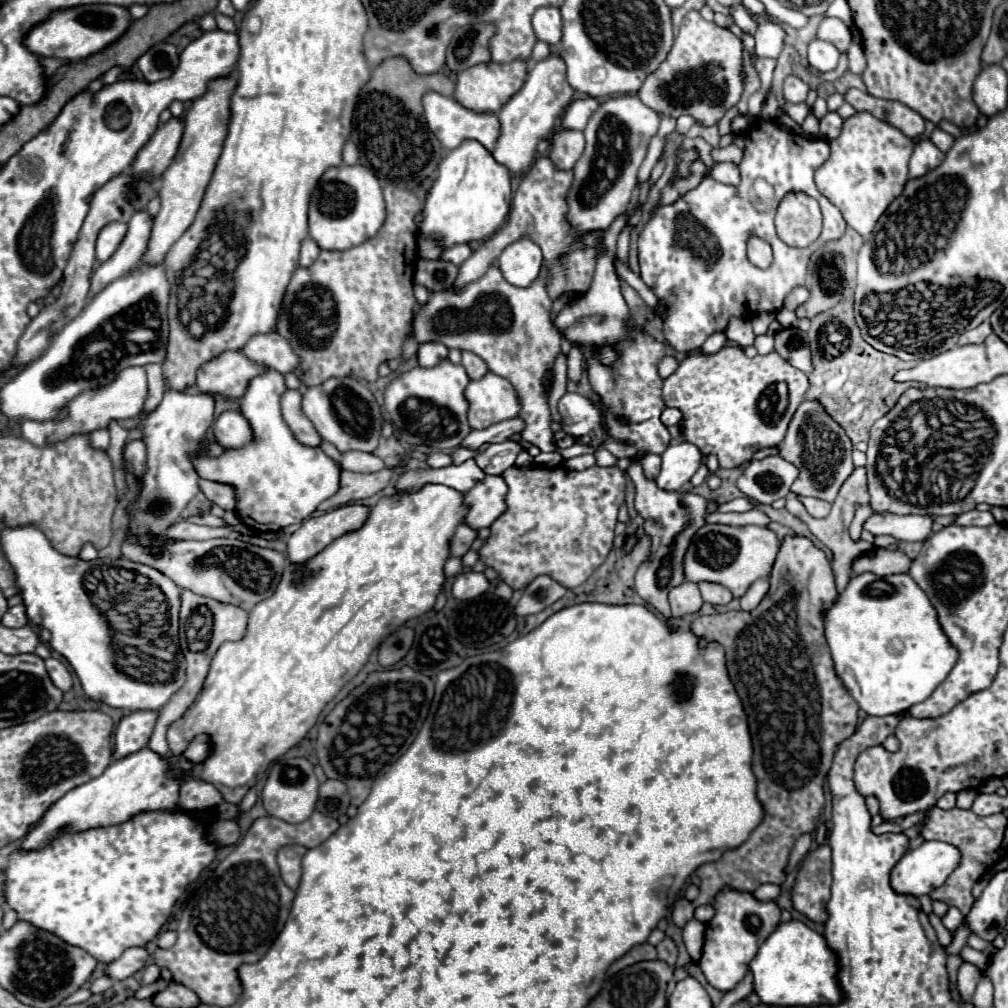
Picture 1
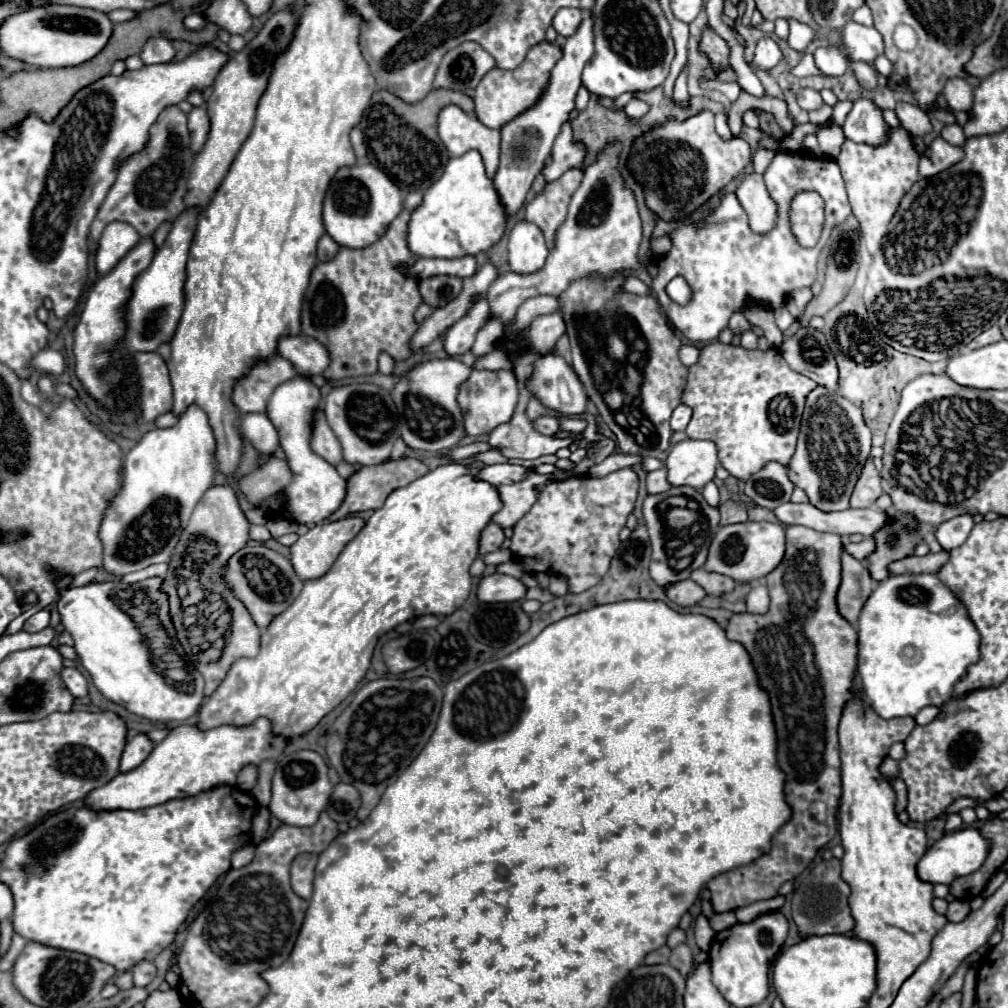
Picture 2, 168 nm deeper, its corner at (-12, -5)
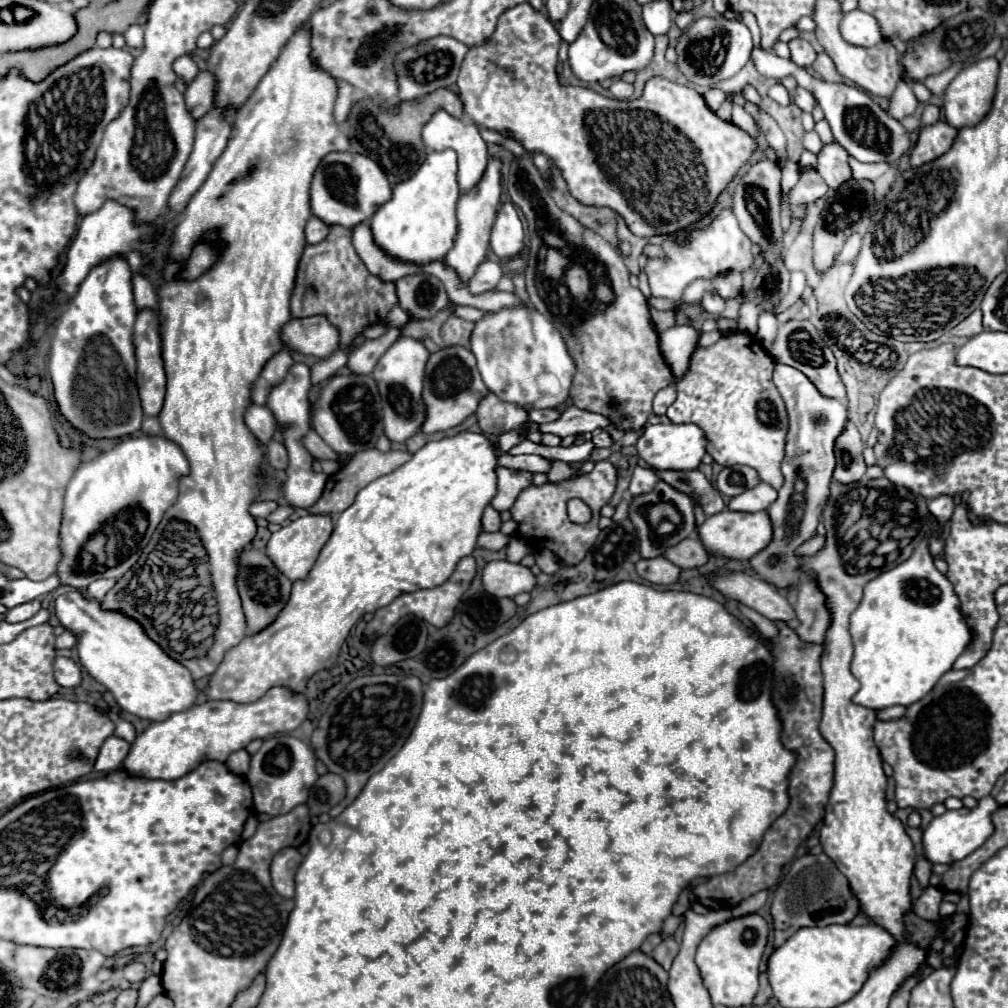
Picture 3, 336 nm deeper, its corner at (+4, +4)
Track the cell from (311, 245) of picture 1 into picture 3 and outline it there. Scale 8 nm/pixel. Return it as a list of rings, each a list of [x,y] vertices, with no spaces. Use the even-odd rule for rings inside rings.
[[[312,216],[310,220],[308,220],[308,224],[306,224],[306,242],[308,244],[318,244],[320,240],[324,240],[324,236],[328,236],[328,226],[320,220],[320,218],[316,218],[316,216]]]

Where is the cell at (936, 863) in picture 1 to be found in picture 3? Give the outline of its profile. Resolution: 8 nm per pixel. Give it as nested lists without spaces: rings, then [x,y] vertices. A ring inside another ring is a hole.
[[[984,796],[974,810],[968,810],[968,808],[946,810],[942,816],[936,816],[922,834],[924,858],[932,864],[952,864],[952,862],[966,858],[968,854],[972,854],[992,834],[990,816],[996,808],[998,808],[996,800],[992,796]]]

